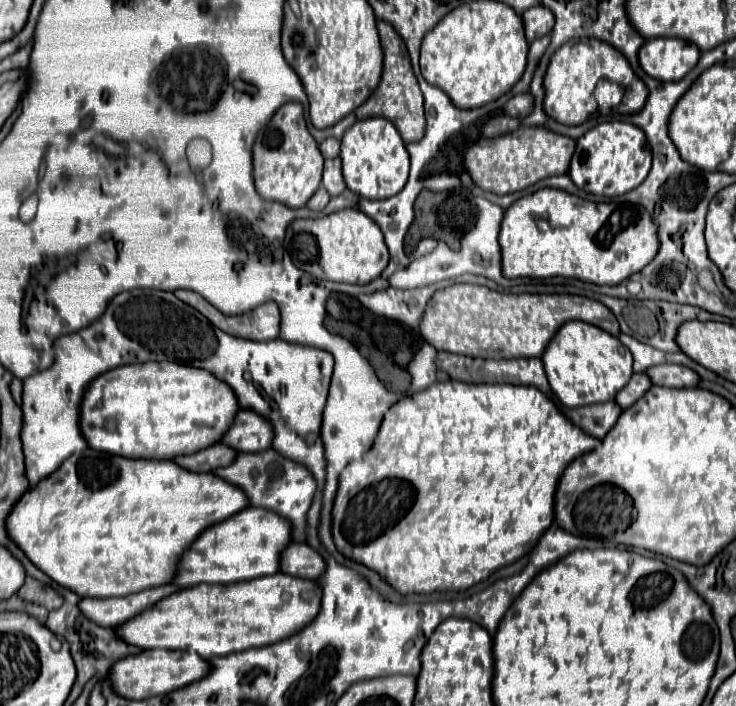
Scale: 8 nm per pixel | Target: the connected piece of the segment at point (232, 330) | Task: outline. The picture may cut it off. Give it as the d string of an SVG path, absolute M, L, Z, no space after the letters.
M176 290L174 294L182 302L188 302L192 308L196 308L200 314L204 314L214 326L218 326L220 330L224 330L232 336L240 336L240 338L248 338L248 340L278 338L280 312L278 312L276 302L266 302L266 304L258 306L256 310L242 314L242 316L226 316L192 290Z

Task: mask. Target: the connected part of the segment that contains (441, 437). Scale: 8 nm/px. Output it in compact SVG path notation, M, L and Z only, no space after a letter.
M458 380L434 382L430 388L422 392L402 396L400 402L396 402L388 410L380 426L380 432L374 440L374 446L364 458L366 470L362 474L358 474L358 468L344 468L344 488L342 488L342 474L340 474L340 486L338 486L338 494L336 494L334 510L332 510L332 534L334 534L336 548L344 556L354 558L366 564L368 568L374 568L402 594L412 594L412 592L428 594L436 590L466 590L486 580L498 568L514 564L516 560L526 556L536 546L536 538L544 534L544 530L548 530L554 522L554 494L556 494L556 486L558 486L558 480L564 468L580 454L592 452L598 446L600 446L598 438L580 430L570 418L564 416L564 412L554 400L550 400L544 392L540 392L534 386L466 384Z

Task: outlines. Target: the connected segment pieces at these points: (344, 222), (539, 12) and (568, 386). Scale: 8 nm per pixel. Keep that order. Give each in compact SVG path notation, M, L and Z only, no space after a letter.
M358 208L338 210L316 220L294 220L288 228L286 250L300 270L332 282L368 284L378 278L388 264L388 248L380 228Z
M544 6L528 8L528 10L522 14L522 18L524 18L524 28L526 28L526 38L528 38L528 42L534 42L536 38L550 34L552 28L554 28L554 22L556 22L552 10L548 10L548 8L544 8Z
M588 322L564 324L546 346L542 362L552 394L566 408L614 400L614 396L628 384L632 376L630 350L618 338Z

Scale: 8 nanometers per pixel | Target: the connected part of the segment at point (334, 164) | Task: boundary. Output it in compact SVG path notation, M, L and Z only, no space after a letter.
M340 158L326 160L322 186L328 190L330 196L338 196L338 194L342 194L346 190L346 182L344 182L344 176L342 176L342 160Z

